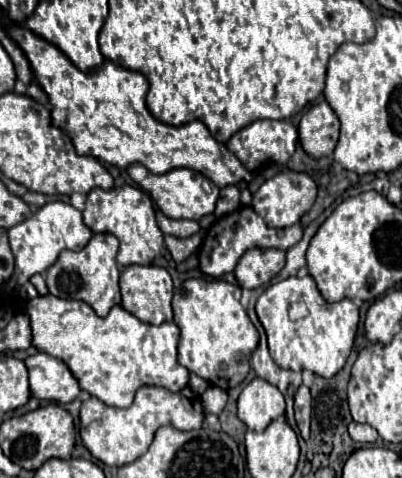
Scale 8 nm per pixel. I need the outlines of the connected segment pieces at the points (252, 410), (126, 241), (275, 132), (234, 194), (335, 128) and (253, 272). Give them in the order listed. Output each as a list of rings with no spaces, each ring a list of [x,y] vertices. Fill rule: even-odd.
[[[255,377],[239,395],[237,401],[239,419],[253,431],[263,431],[273,419],[285,413],[285,399],[281,391],[267,383],[265,379]]]
[[[123,185],[123,187],[109,189],[109,191],[103,191],[99,187],[91,189],[87,193],[83,219],[85,219],[85,225],[93,233],[113,233],[119,239],[121,245],[119,245],[117,263],[123,267],[133,265],[133,263],[149,265],[163,247],[163,233],[155,221],[153,201],[139,187]]]
[[[259,119],[237,131],[227,147],[247,169],[257,171],[267,163],[283,165],[293,155],[297,145],[297,129],[289,121]]]
[[[231,185],[231,187],[223,187],[221,189],[221,199],[217,201],[217,209],[215,215],[223,217],[227,213],[233,213],[239,209],[239,187]]]
[[[319,101],[301,117],[299,139],[307,155],[331,157],[339,139],[339,119],[327,101]]]
[[[249,249],[235,267],[235,277],[241,287],[255,289],[269,283],[285,265],[285,251],[281,249]]]

